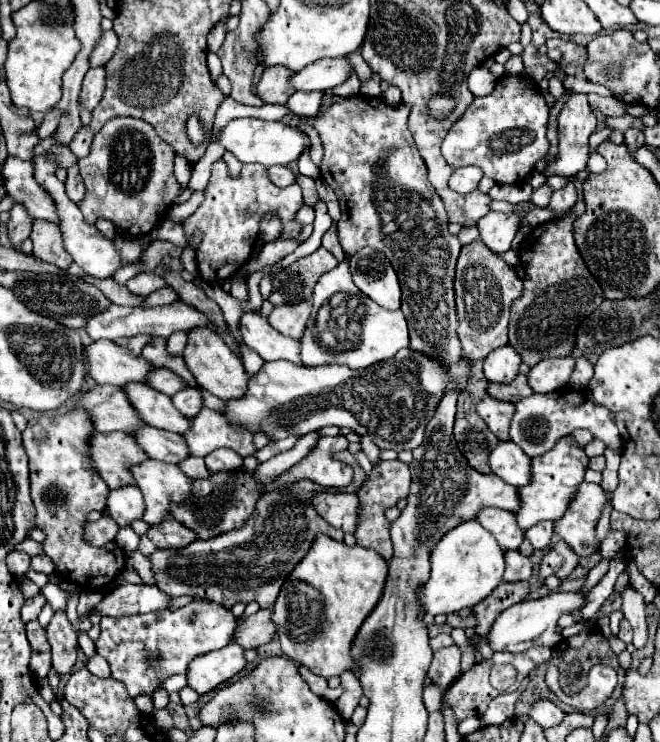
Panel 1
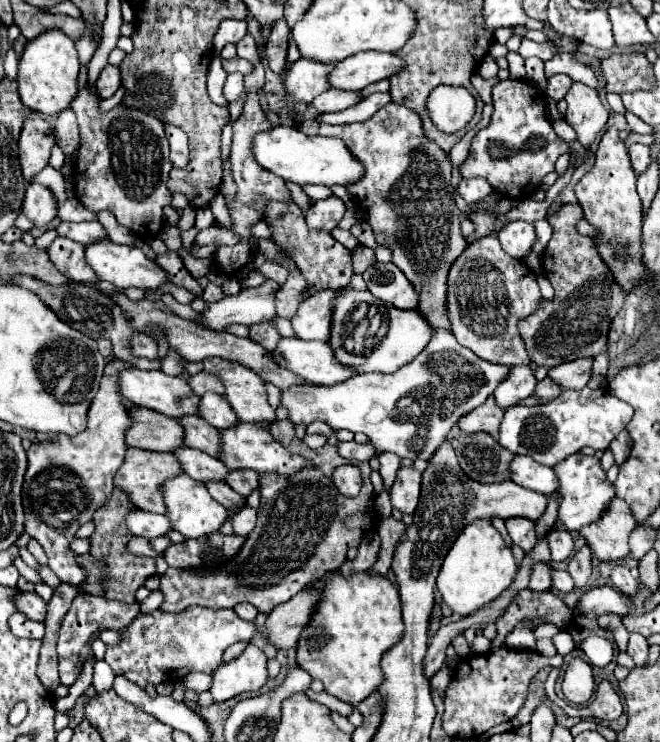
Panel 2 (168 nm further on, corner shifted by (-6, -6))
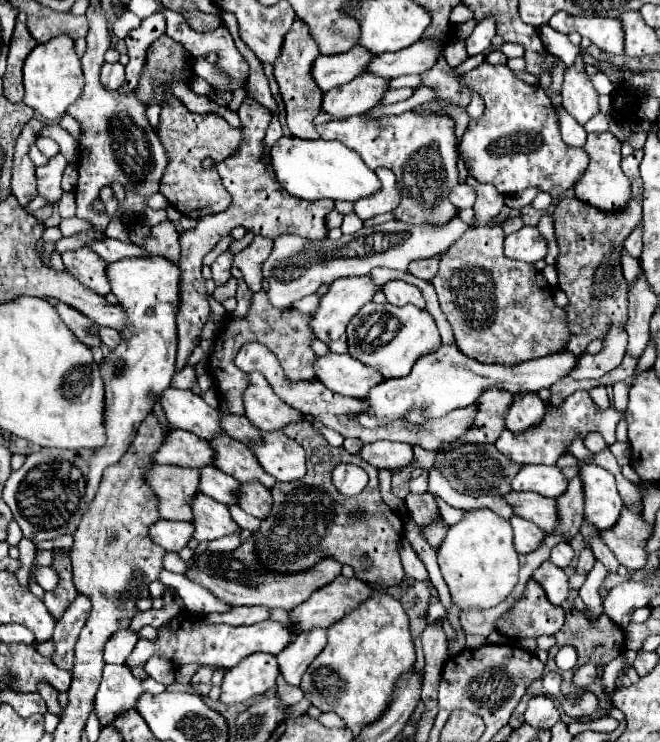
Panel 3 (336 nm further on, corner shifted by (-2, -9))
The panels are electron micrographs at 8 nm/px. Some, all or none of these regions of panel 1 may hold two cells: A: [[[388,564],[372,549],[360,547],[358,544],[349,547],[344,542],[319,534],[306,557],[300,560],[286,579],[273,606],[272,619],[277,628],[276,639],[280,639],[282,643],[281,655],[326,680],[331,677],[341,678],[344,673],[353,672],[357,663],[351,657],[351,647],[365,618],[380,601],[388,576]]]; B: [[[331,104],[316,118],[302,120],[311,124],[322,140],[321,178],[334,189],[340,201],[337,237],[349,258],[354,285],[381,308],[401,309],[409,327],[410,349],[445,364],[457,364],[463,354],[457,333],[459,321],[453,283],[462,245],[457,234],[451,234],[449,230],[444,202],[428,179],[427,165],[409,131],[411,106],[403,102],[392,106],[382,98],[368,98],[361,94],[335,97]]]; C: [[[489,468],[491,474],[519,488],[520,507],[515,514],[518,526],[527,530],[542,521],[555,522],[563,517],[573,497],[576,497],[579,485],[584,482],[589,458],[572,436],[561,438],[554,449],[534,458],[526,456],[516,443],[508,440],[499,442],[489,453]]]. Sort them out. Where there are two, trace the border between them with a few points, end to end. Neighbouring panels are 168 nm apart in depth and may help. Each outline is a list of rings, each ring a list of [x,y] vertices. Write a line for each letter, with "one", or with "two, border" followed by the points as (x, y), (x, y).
A: one
B: two, border (348, 257), (363, 246), (379, 250), (397, 276), (401, 308)
C: two, border (531, 458), (531, 478), (525, 485), (518, 487)

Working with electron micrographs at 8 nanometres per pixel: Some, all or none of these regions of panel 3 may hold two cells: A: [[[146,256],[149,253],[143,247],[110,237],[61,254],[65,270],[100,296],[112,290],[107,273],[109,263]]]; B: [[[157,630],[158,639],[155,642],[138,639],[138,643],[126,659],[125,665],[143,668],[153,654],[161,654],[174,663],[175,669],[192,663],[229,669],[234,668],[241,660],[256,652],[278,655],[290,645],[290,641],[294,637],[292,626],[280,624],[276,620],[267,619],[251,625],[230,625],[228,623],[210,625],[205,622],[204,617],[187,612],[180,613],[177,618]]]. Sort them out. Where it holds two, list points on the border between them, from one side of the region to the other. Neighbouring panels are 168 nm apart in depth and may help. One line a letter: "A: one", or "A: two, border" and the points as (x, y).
A: two, border (86, 246), (91, 247), (109, 262)
B: one

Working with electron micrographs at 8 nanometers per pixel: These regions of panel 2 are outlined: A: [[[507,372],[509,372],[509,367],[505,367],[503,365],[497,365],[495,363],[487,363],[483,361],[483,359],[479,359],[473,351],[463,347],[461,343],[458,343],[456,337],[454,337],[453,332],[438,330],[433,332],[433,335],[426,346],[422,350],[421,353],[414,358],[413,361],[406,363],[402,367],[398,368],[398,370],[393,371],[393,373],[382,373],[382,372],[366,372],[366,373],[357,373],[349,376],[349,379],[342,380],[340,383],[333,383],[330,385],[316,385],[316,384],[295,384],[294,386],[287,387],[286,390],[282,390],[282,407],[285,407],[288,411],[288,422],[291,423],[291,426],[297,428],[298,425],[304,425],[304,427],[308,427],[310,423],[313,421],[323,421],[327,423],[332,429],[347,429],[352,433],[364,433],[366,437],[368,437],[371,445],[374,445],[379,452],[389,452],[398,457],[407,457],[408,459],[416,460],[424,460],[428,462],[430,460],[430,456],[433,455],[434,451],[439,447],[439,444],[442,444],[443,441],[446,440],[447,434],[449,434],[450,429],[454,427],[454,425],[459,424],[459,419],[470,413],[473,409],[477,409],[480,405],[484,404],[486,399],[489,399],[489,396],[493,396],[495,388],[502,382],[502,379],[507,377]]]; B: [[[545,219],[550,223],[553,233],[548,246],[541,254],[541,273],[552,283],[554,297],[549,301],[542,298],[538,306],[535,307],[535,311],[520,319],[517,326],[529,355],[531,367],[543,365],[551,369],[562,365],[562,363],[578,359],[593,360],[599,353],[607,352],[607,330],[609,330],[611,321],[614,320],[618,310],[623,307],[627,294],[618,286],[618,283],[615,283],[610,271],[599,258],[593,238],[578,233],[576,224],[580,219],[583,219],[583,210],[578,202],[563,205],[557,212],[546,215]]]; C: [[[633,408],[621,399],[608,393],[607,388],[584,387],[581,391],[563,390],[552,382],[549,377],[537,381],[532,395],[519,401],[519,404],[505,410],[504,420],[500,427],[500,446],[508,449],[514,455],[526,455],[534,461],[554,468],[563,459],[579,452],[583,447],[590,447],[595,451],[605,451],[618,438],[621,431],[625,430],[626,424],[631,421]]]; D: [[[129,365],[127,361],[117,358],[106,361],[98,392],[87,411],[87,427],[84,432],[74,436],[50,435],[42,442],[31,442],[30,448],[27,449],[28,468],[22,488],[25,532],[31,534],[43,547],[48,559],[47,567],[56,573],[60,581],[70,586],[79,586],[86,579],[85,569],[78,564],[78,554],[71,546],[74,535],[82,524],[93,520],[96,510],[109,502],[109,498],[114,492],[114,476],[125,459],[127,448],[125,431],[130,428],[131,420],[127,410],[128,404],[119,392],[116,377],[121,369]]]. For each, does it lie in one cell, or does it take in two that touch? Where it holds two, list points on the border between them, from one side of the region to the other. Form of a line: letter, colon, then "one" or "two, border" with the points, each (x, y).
A: one
B: one
C: two, border (562, 389), (554, 398), (547, 402), (532, 405), (519, 404)
D: one

